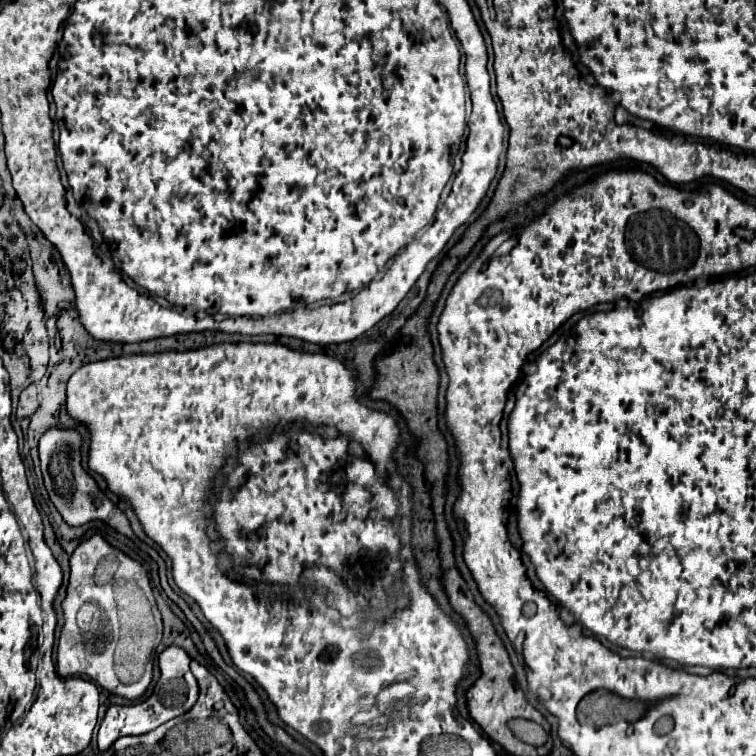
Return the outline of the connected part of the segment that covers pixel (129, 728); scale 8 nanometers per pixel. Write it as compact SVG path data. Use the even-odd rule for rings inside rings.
M170 645L160 653L158 667L160 667L162 675L160 675L160 681L156 683L154 693L148 699L144 699L142 703L136 703L136 705L114 705L106 711L106 715L100 723L100 729L98 729L100 753L108 751L112 747L112 743L118 741L118 737L150 733L156 727L164 725L166 721L180 717L194 707L194 703L198 701L198 681L194 679L192 671L190 671L190 655L182 647Z

